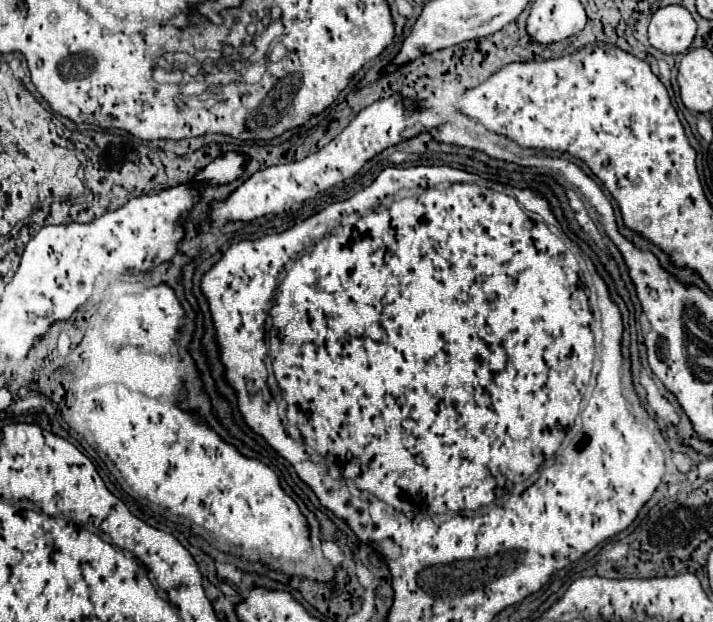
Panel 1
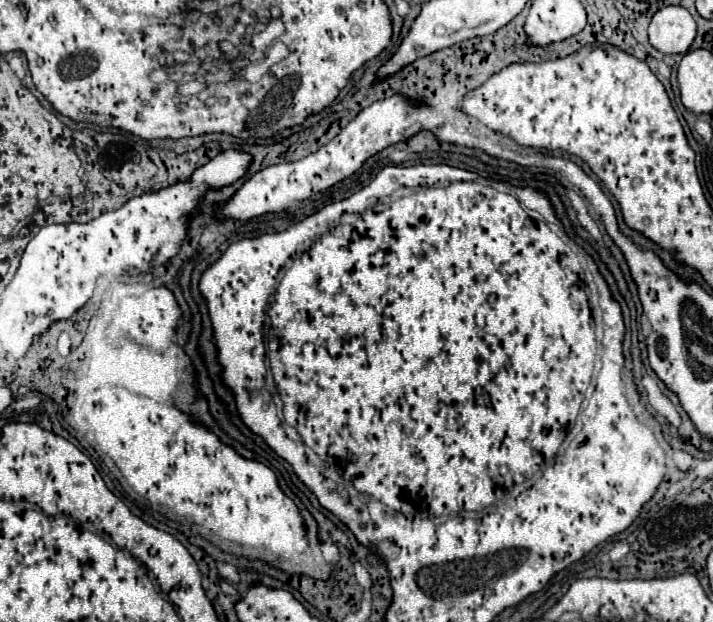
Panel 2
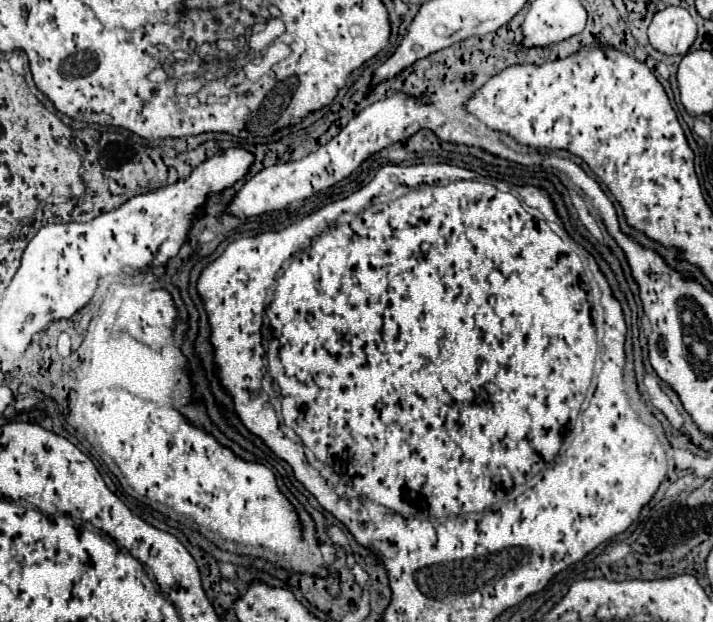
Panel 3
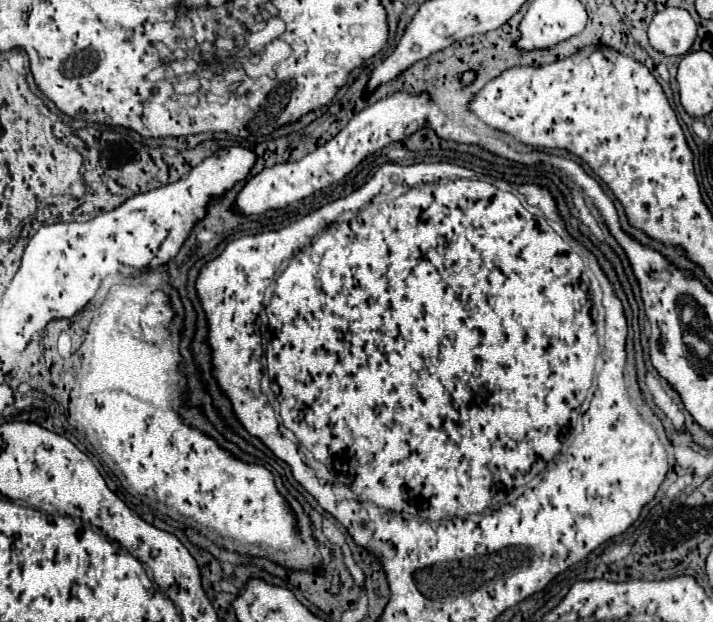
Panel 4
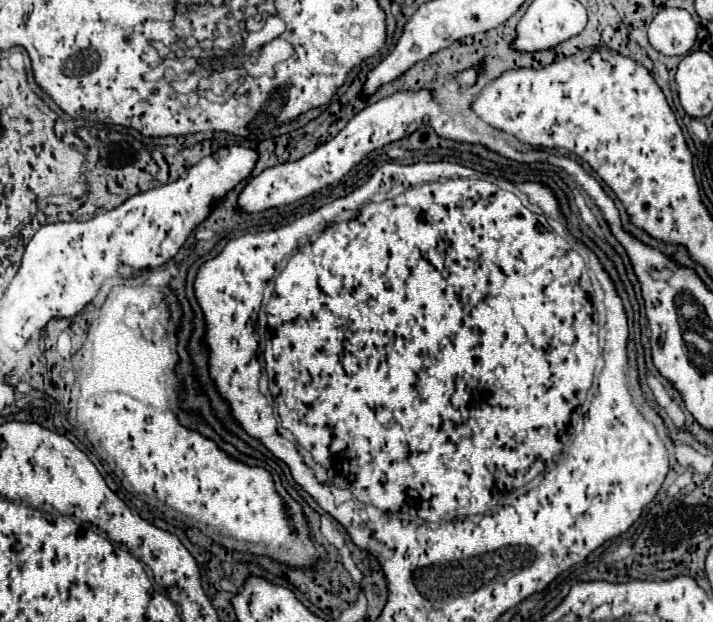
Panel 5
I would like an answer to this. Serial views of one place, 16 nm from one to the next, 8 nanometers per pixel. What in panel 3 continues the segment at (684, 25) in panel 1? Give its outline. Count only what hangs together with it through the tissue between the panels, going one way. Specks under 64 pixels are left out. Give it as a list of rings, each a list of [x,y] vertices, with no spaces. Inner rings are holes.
[[[668,6],[654,14],[648,38],[662,54],[686,54],[696,38],[696,22],[686,8]]]

